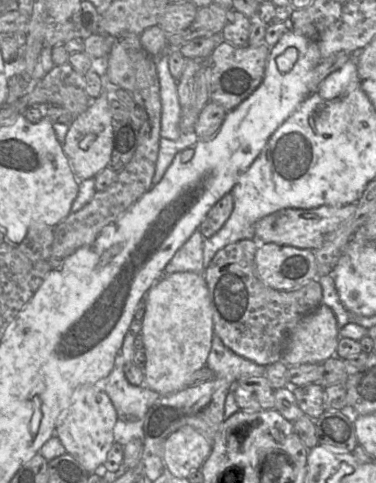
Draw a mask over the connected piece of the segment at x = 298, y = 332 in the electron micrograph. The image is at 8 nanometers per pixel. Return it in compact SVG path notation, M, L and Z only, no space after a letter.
M322 303L290 330L282 361L287 366L322 363L337 356L339 340L336 316Z

